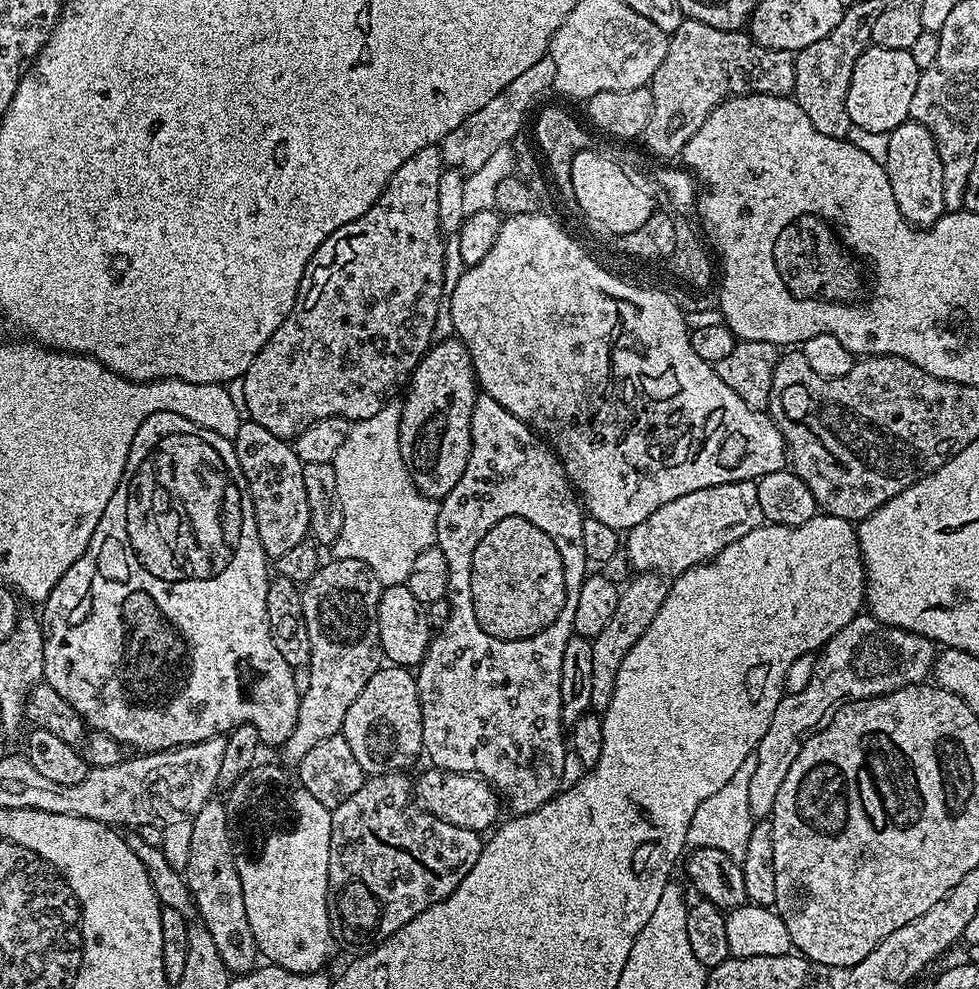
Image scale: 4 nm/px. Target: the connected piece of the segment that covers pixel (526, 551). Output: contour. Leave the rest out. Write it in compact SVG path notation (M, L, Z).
M517 516L502 518L502 522L486 530L482 542L478 542L474 550L470 570L470 594L478 626L482 626L482 630L486 630L486 634L494 638L525 640L534 634L551 629L558 621L562 602L566 602L566 578L562 578L562 554L558 554L558 546L550 542L550 534L546 534L546 530L538 530L534 522Z

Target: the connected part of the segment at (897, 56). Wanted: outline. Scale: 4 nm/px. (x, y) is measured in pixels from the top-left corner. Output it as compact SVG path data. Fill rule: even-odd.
M869 46L854 63L854 70L850 77L850 86L846 92L846 111L850 116L852 126L860 126L865 130L890 133L905 120L909 119L908 111L910 102L914 99L914 90L918 90L921 65L916 65L916 60L909 50L886 50Z

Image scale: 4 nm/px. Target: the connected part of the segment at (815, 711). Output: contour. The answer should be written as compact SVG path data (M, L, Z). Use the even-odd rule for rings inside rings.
M861 614L846 626L842 626L842 630L838 630L838 634L834 634L834 638L830 638L819 649L814 674L810 674L810 682L806 682L806 687L798 690L798 694L781 696L778 710L774 710L774 718L770 718L770 730L766 730L762 742L756 747L756 765L748 790L750 814L753 818L771 817L774 802L778 799L778 790L782 790L782 782L786 782L786 774L790 774L790 766L794 766L802 746L816 732L830 726L834 714L838 714L842 706L855 700L869 700L872 696L881 696L911 684L925 683L929 679L937 655L937 645L925 636L907 632L892 624L883 624L881 620L873 620L868 614Z

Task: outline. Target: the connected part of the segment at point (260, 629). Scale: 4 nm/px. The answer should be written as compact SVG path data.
M150 414L150 418L146 418L146 422L138 426L138 434L134 434L124 473L118 482L118 490L114 490L114 498L110 498L106 505L98 522L98 530L94 530L90 538L90 546L86 546L82 558L78 558L78 562L74 562L74 566L70 566L70 570L62 574L58 586L54 586L47 600L43 601L43 679L54 690L58 690L58 694L62 694L62 698L66 698L66 702L70 702L74 710L78 710L89 729L110 734L110 738L122 745L133 744L136 747L133 749L140 754L206 742L207 739L224 736L243 724L260 729L261 745L283 745L284 739L290 738L292 733L292 721L298 718L301 696L294 690L293 669L282 659L282 654L278 654L278 649L274 647L274 638L270 638L270 622L266 618L266 590L269 579L270 557L262 550L262 542L258 542L254 502L246 486L246 474L242 474L242 466L238 466L235 443L214 430L198 426L182 414Z

